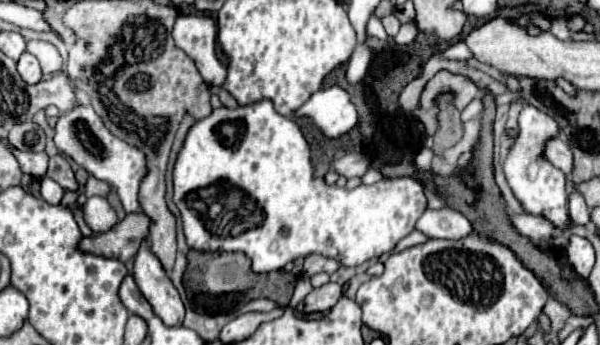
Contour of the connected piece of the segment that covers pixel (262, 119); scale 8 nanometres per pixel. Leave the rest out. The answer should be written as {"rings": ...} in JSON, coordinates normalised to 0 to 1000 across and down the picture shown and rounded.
{"rings":[[[450,290],[397,307],[393,319],[360,313],[317,371],[290,481],[290,586],[300,603],[317,719],[337,730],[407,730],[420,754],[423,788],[470,783],[480,759],[513,736],[560,748],[570,771],[600,771],[650,730],[690,667],[693,638],[713,603],[710,539],[687,510],[637,516],[620,539],[600,533],[590,551],[543,539],[540,522],[523,516],[517,423],[497,359],[463,330]]]}

